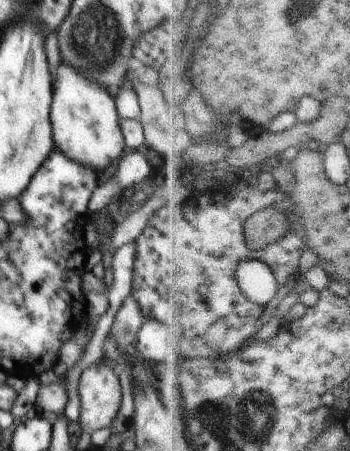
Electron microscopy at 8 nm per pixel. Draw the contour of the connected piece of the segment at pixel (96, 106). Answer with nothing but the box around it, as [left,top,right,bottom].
[51,63,126,173]

